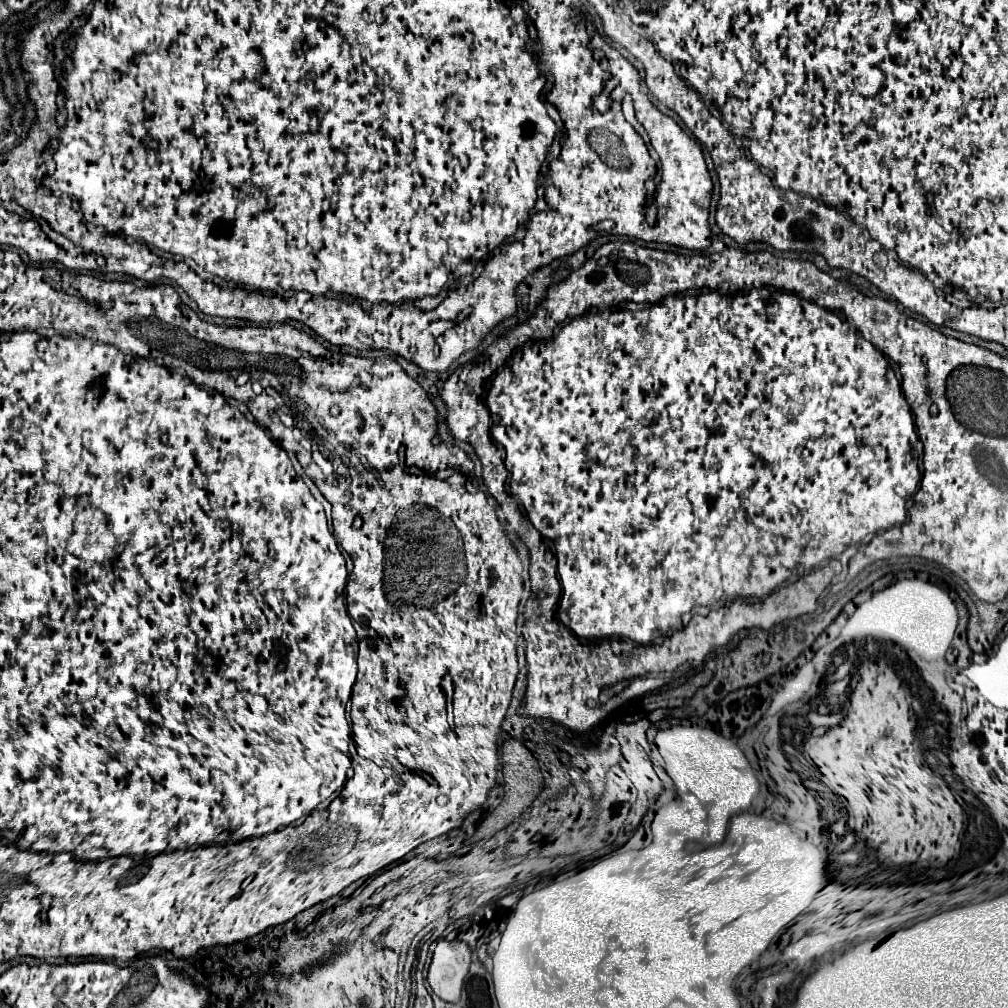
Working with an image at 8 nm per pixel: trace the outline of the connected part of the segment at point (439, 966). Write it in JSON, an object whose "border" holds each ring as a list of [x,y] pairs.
{"border":[[[439,940],[427,974],[431,990],[445,1002],[457,1002],[469,972],[469,962],[471,950],[465,942]]]}

